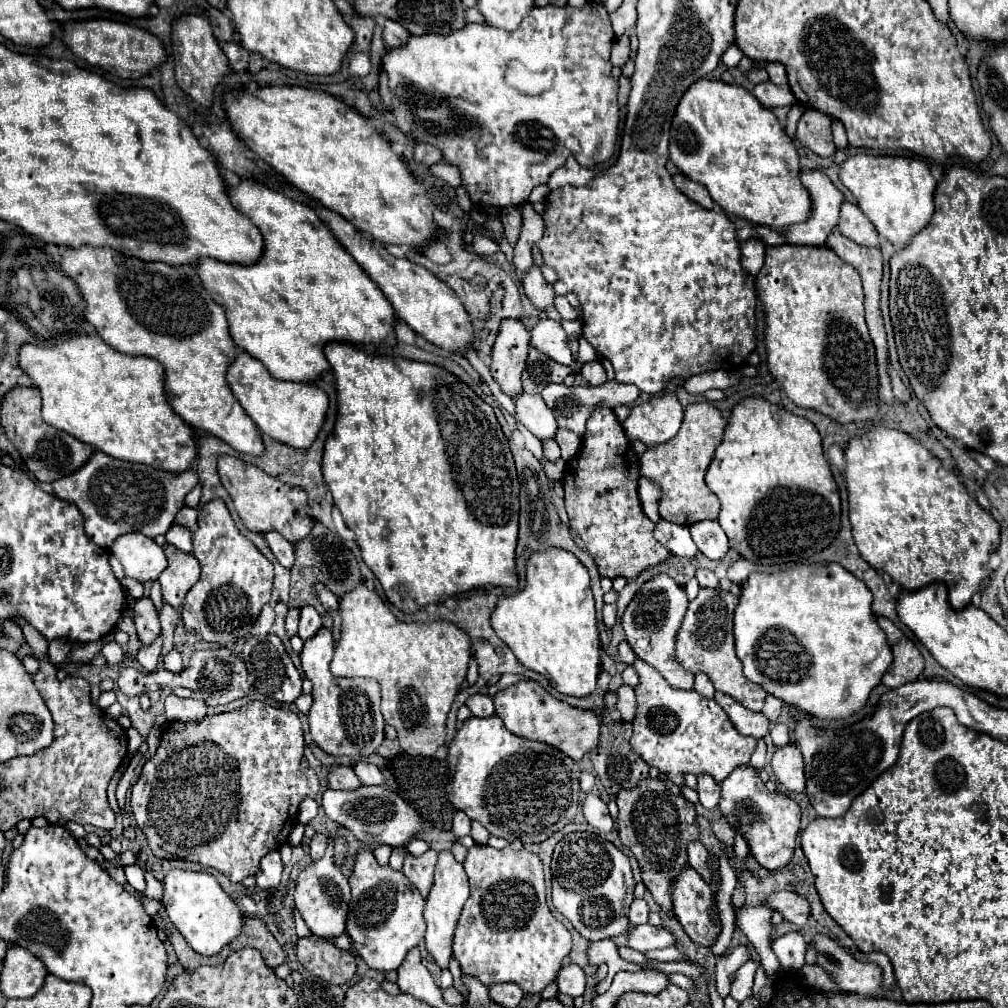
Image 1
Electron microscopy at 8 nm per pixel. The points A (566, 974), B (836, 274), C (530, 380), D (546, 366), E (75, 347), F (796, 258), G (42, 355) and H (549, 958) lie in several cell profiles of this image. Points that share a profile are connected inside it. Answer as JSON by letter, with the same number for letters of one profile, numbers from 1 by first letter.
{"A":1,"B":2,"C":3,"D":3,"E":4,"F":2,"G":4,"H":5}

